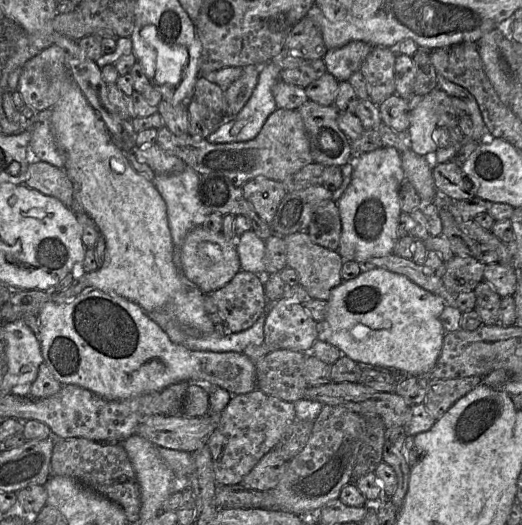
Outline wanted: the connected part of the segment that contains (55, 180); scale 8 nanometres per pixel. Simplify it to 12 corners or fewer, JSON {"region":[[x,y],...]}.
{"region":[[30,163],[24,184],[72,210],[74,186],[64,169]]}

